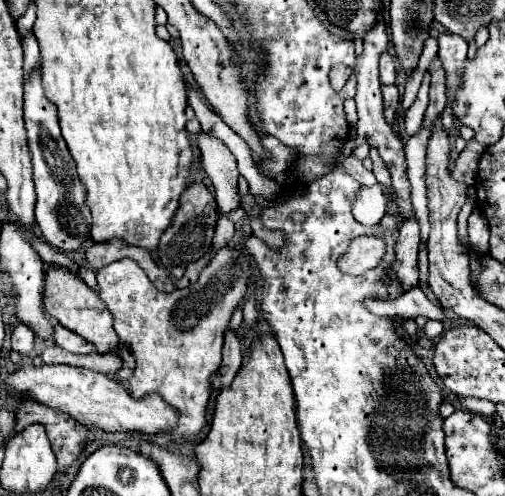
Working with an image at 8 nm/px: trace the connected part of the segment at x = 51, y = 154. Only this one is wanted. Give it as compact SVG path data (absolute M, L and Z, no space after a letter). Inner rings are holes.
M41 67L33 69L33 73L25 77L25 127L33 161L33 183L37 193L35 223L39 225L41 235L49 245L63 253L75 251L91 239L91 211L85 203L87 189L77 175L75 161L61 135L57 107L51 105L43 95Z

